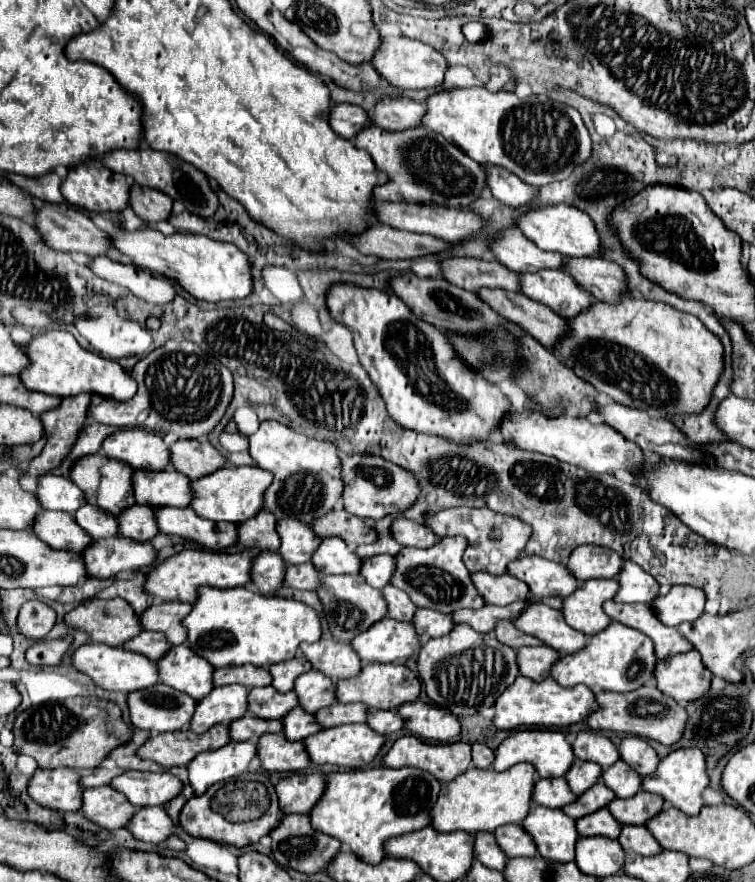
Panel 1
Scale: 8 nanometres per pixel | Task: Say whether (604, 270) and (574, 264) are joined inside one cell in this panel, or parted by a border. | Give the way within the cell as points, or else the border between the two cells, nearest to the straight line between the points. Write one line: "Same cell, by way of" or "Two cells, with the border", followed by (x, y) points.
Same cell, by way of (589, 270)

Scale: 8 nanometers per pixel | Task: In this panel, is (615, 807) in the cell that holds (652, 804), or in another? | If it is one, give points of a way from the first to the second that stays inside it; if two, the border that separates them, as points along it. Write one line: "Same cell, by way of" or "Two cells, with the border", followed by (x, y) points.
Same cell, by way of (639, 798), (625, 816)

